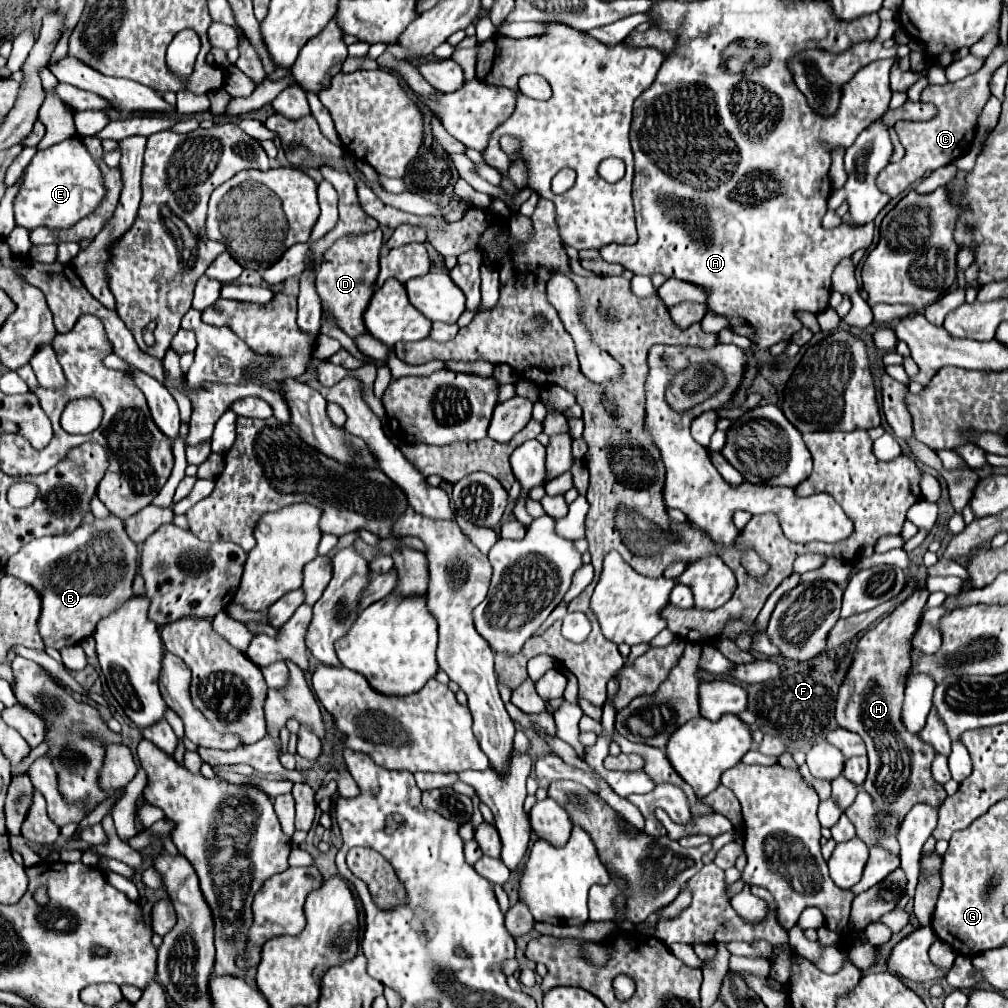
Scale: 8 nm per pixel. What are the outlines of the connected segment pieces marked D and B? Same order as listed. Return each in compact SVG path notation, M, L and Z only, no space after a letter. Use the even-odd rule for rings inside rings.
M381 230L373 234L361 234L357 238L341 238L329 254L325 254L325 266L315 276L315 290L323 304L323 318L335 322L349 338L367 334L363 312L369 306L373 288L379 276L379 252L383 246Z
M109 514L103 520L83 522L67 534L35 538L9 558L5 572L25 580L41 594L41 638L45 646L63 650L93 636L97 622L133 596L137 558L139 552L125 532L125 522ZM111 582L115 582L113 588Z

